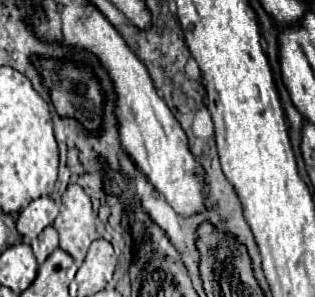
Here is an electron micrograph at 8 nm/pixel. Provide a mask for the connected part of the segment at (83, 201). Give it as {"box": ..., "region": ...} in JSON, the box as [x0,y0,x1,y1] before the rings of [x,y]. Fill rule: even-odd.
{"box":[53,185,99,263],"region":[[[69,185],[63,193],[61,213],[53,227],[59,233],[59,247],[67,251],[77,263],[83,263],[89,245],[99,239],[95,231],[95,211],[89,195],[79,185]]]}

